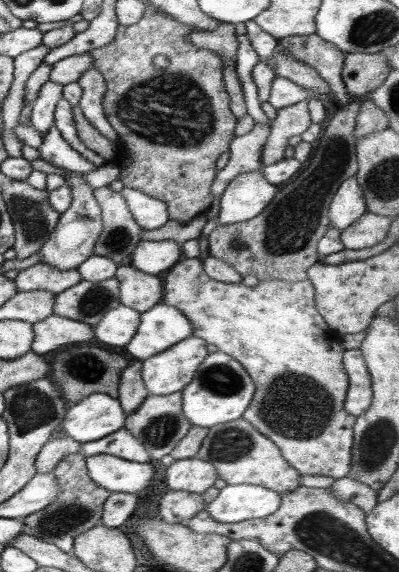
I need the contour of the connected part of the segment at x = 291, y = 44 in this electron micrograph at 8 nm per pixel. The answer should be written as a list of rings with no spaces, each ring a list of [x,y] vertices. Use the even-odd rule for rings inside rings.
[[[315,33],[291,35],[278,40],[279,45],[286,52],[292,53],[296,60],[308,64],[317,71],[318,75],[326,81],[339,107],[346,107],[352,102],[341,77],[345,52],[342,52],[333,43],[328,43]]]

